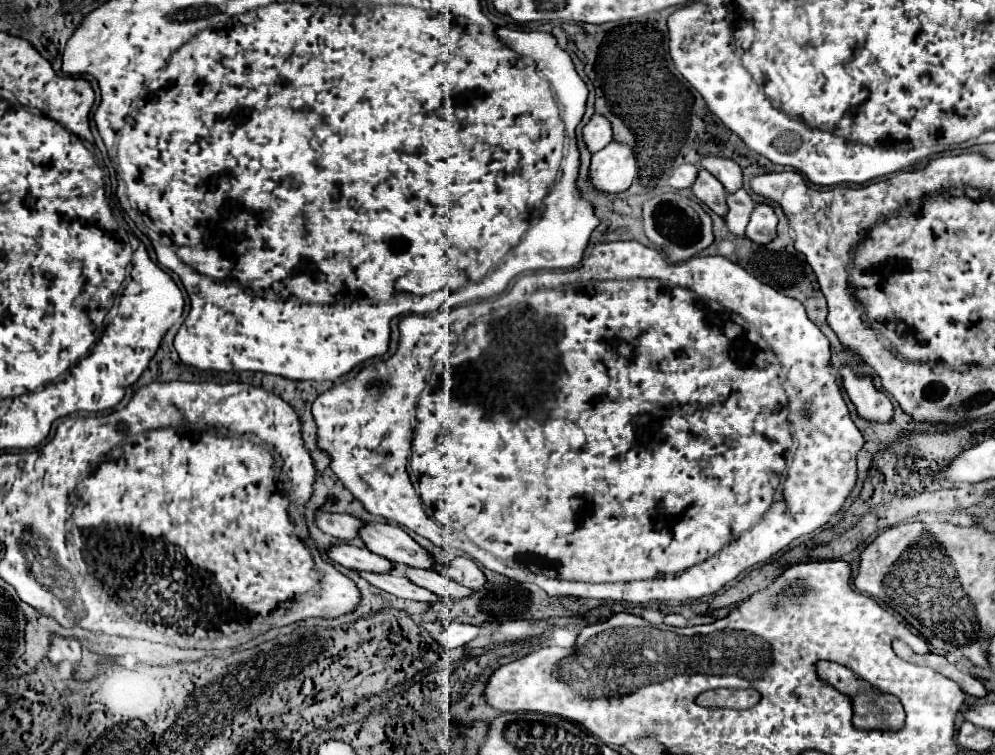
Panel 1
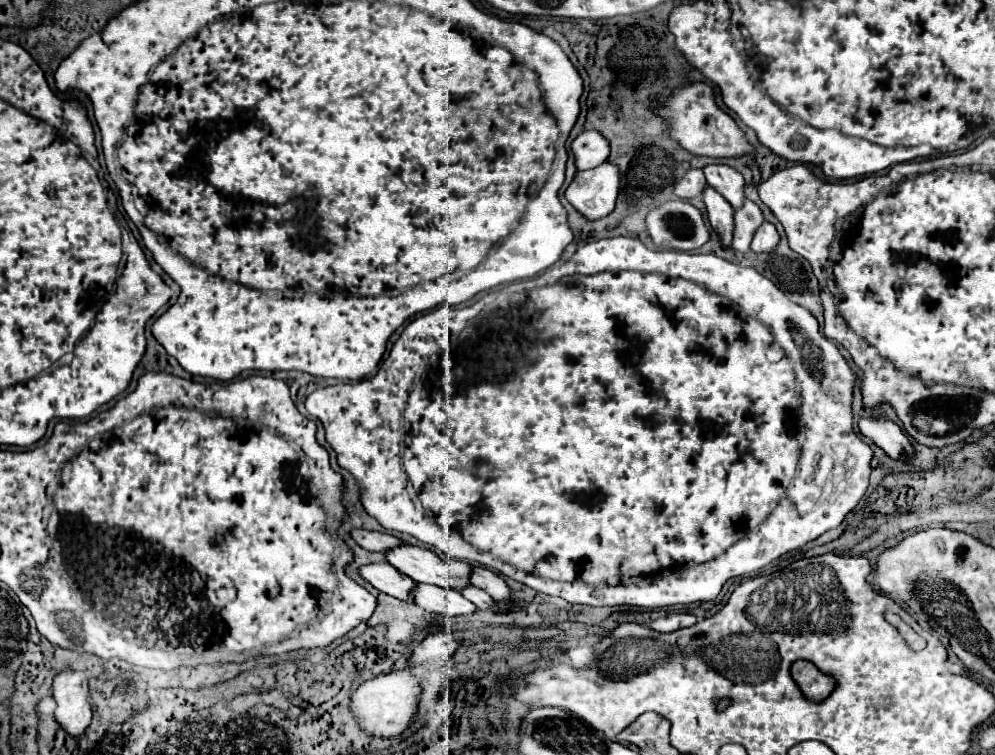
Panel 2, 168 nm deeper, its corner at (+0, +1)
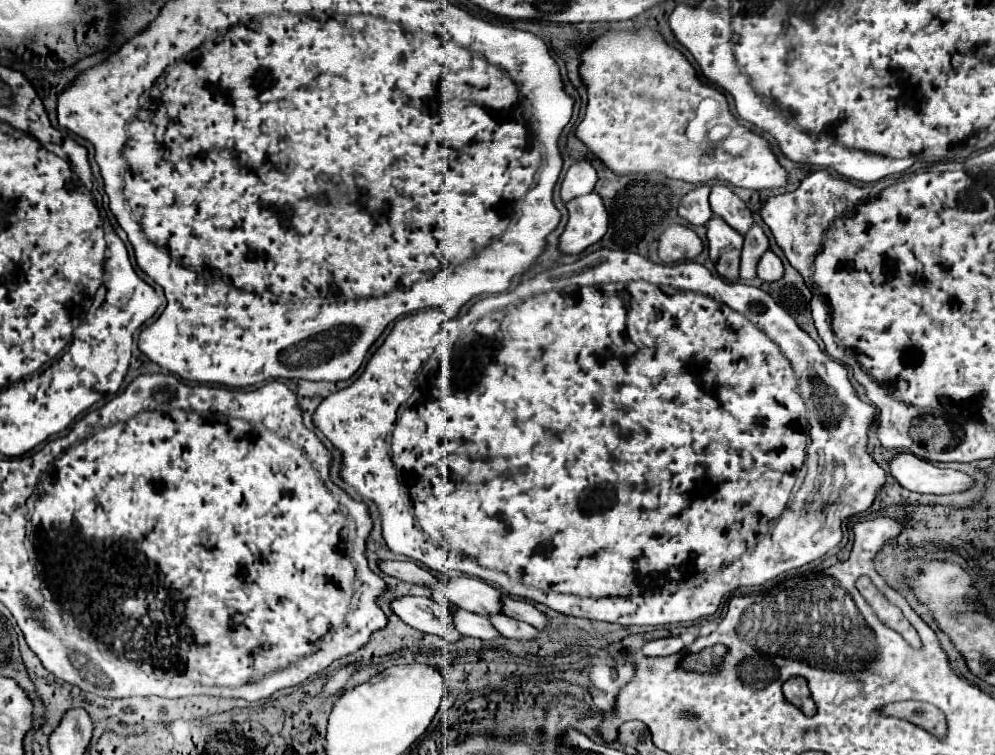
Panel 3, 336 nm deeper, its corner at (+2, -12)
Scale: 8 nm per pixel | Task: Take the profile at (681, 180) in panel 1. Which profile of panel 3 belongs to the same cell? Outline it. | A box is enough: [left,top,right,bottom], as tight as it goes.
[678,185,712,225]

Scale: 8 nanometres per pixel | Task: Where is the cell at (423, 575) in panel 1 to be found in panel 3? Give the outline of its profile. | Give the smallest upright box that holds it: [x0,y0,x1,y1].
[488,613,538,639]

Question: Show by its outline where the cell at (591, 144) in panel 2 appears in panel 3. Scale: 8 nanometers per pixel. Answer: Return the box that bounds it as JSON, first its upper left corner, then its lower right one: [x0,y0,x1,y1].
[562,159,598,201]

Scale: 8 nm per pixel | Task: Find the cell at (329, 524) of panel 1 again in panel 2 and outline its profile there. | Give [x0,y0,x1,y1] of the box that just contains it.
[352,530,404,552]

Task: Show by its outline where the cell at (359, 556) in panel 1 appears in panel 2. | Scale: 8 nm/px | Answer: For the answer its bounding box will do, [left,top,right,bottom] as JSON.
[360,562,416,600]

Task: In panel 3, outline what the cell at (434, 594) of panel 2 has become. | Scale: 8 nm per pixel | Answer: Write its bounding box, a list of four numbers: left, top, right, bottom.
[452,609,500,639]

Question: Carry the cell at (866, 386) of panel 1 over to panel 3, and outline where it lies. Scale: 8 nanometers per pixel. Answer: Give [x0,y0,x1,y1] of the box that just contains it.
[890,453,972,493]

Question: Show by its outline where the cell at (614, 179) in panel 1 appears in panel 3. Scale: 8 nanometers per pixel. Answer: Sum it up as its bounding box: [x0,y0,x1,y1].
[560,191,608,255]

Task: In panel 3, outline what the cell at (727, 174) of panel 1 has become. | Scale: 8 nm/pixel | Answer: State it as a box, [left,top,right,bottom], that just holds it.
[710,185,754,233]

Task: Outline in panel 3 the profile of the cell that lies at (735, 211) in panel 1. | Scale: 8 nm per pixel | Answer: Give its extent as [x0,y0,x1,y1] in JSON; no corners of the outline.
[740,225,768,279]

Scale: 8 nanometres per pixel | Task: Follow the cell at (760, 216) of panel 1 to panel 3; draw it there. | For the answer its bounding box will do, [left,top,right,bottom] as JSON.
[758,251,784,281]

